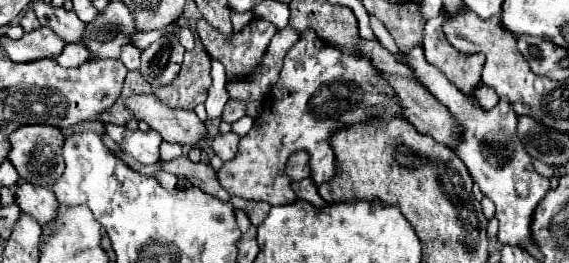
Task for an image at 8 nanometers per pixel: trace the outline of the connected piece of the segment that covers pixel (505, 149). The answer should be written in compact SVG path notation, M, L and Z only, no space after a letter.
M416 46L408 54L408 58L410 58L408 64L412 66L420 84L438 102L442 102L452 112L452 116L456 116L458 122L464 126L464 136L462 136L464 142L456 146L456 154L464 160L474 182L480 186L480 190L496 204L496 216L500 220L498 240L504 244L516 244L516 246L534 244L532 242L532 214L536 206L544 200L546 192L550 190L550 180L540 176L534 170L530 156L524 150L524 144L516 136L518 116L512 110L512 104L508 102L508 98L500 98L500 102L488 112L476 110L464 98L464 94L460 94L460 90L452 86L452 82L448 82L448 78L444 78L440 70L436 70L436 66L426 62L422 46Z

